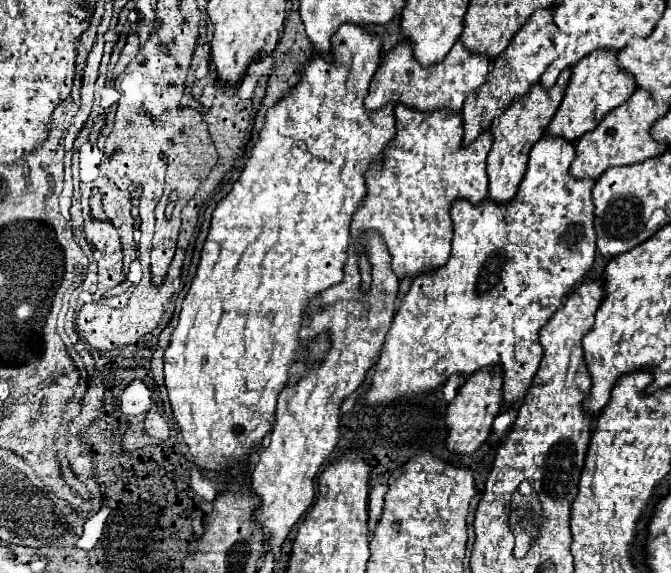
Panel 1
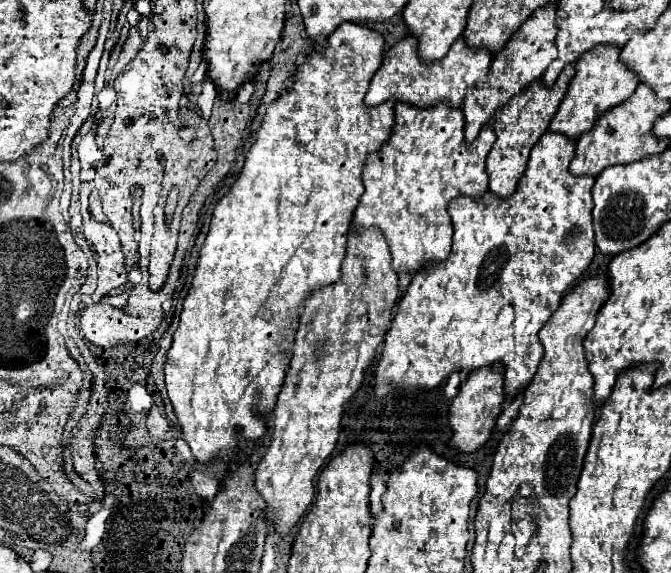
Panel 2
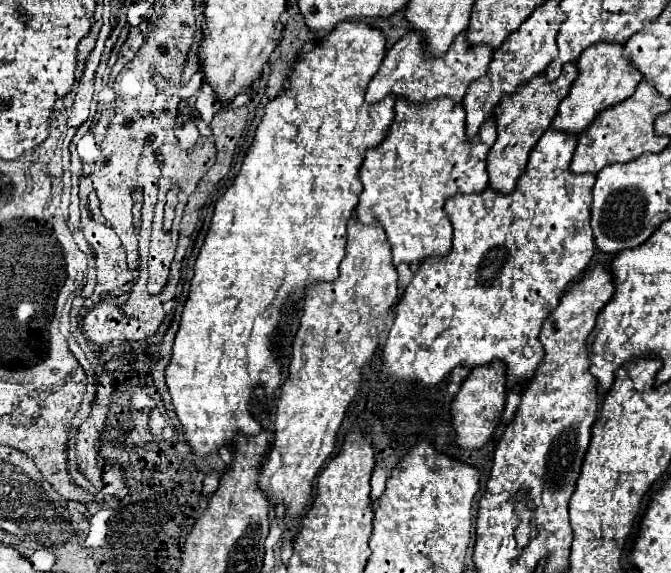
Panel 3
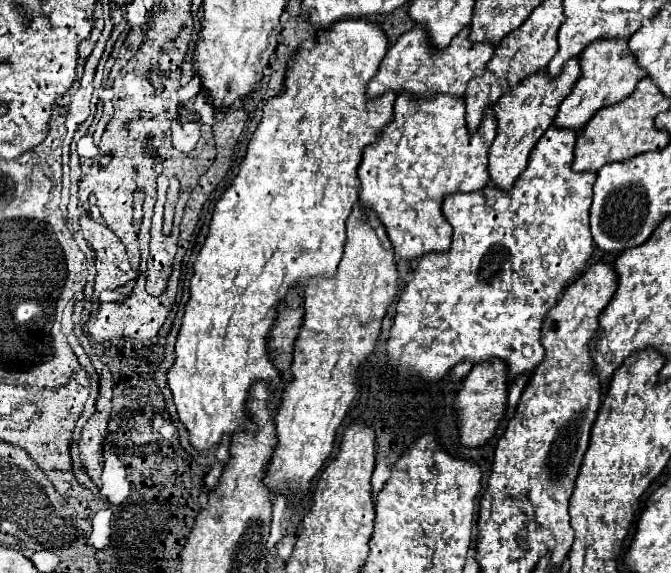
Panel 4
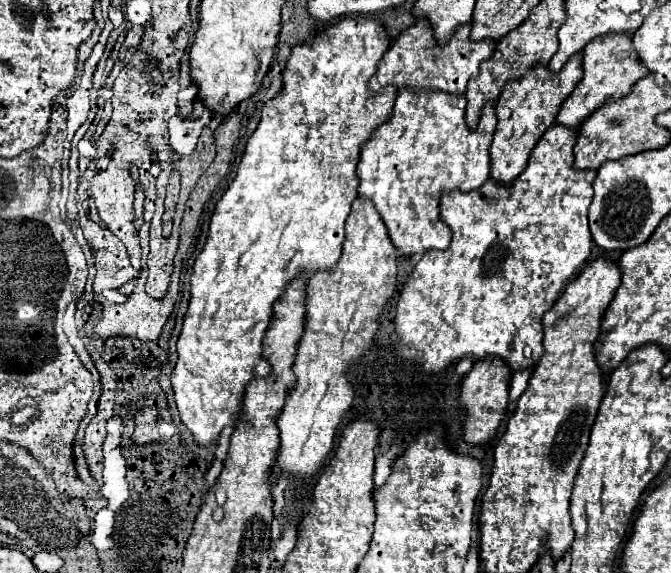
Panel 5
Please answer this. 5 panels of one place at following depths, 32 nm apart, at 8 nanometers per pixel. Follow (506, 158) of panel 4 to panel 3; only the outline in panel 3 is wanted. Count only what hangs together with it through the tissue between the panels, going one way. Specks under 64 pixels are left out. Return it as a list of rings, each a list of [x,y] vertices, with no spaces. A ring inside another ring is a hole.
[[[576,62],[564,64],[562,74],[554,82],[548,82],[546,76],[536,76],[536,78],[528,80],[524,86],[520,86],[516,92],[512,92],[510,96],[504,96],[504,100],[500,100],[496,104],[494,120],[496,120],[498,138],[488,154],[488,174],[490,174],[490,186],[494,190],[500,190],[504,194],[514,190],[516,180],[520,178],[520,174],[526,168],[530,150],[540,140],[540,136],[550,128],[550,124],[558,112],[558,104],[570,92],[570,86],[576,80],[576,76],[578,76]]]

